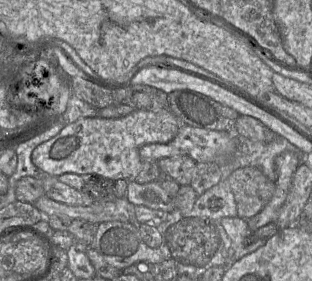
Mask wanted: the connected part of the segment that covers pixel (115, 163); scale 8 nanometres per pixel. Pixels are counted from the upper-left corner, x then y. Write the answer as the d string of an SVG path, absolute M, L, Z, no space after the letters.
M135 109L119 118L84 117L65 125L56 136L38 145L32 152L32 162L42 174L55 177L74 173L86 178L133 181L143 164L140 148L146 144L170 142L181 125L170 109Z

